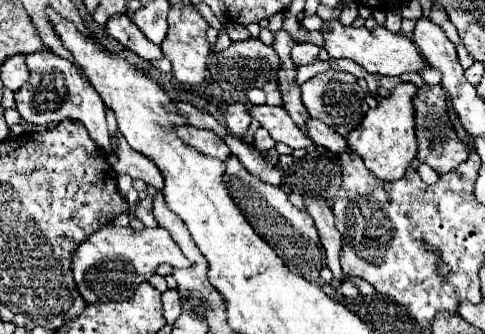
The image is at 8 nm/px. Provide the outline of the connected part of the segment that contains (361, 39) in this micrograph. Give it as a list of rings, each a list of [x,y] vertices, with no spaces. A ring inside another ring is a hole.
[[[329,20],[323,22],[321,26],[325,34],[325,50],[329,52],[331,58],[349,58],[363,66],[367,72],[373,74],[385,74],[385,76],[401,76],[405,72],[419,72],[427,66],[427,60],[419,56],[415,42],[407,36],[393,34],[383,26],[377,26],[373,30],[367,28],[355,28],[355,26],[341,26],[339,20]]]

